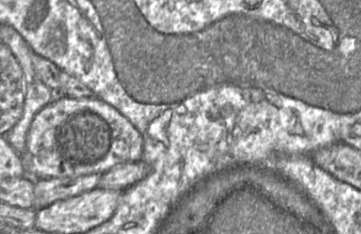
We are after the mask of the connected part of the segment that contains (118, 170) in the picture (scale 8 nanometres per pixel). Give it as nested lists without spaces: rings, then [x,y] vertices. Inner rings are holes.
[[[142,161],[120,164],[101,175],[98,188],[123,191],[144,179],[150,173],[150,166]]]

